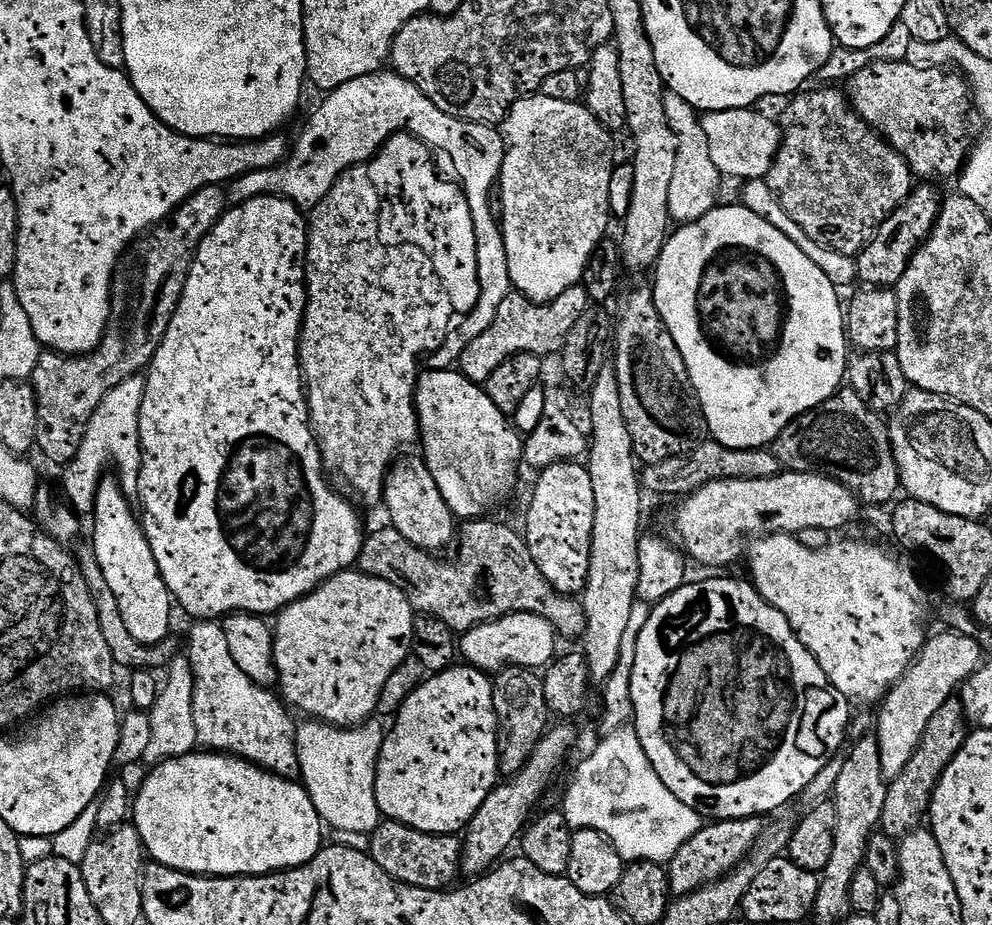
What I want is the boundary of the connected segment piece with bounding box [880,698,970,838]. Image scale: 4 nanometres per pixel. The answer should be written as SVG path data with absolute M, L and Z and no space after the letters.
M959 699L947 700L930 718L930 726L926 726L926 734L922 734L922 742L918 742L918 750L910 762L906 762L906 770L898 774L888 785L886 794L886 806L882 810L880 828L883 835L893 838L903 838L909 832L921 827L920 819L927 817L930 812L932 795L950 762L962 750L962 746L968 741L969 725L966 723L964 706Z

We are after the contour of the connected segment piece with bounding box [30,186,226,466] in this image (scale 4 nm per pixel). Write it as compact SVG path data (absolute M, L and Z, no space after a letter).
M223 187L203 188L190 200L184 201L163 224L156 225L147 234L139 237L120 257L116 265L116 273L112 275L112 313L108 319L108 329L96 351L86 356L66 356L63 352L51 350L41 351L38 366L34 366L34 374L30 381L36 391L38 406L38 424L36 426L36 448L48 460L59 466L67 466L76 459L78 450L84 441L88 423L98 410L102 398L114 386L122 386L122 382L131 376L139 376L152 363L154 354L170 326L178 302L184 293L186 278L192 269L198 246L212 232L226 211L226 192Z

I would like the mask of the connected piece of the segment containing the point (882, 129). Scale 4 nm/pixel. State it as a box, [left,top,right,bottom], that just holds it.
[846,62,970,177]

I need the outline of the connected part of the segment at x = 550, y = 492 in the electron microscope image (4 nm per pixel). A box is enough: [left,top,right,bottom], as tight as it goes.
[522,459,594,597]

